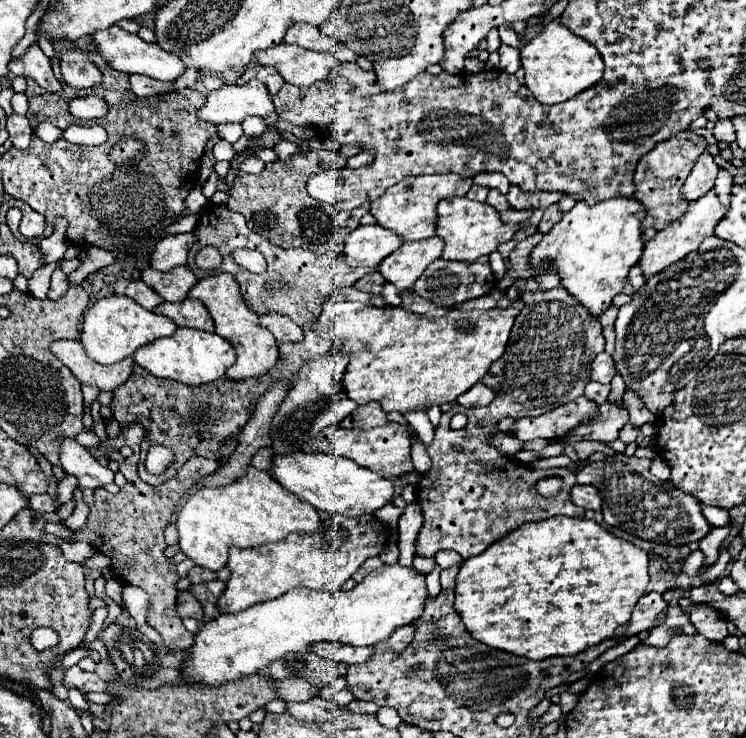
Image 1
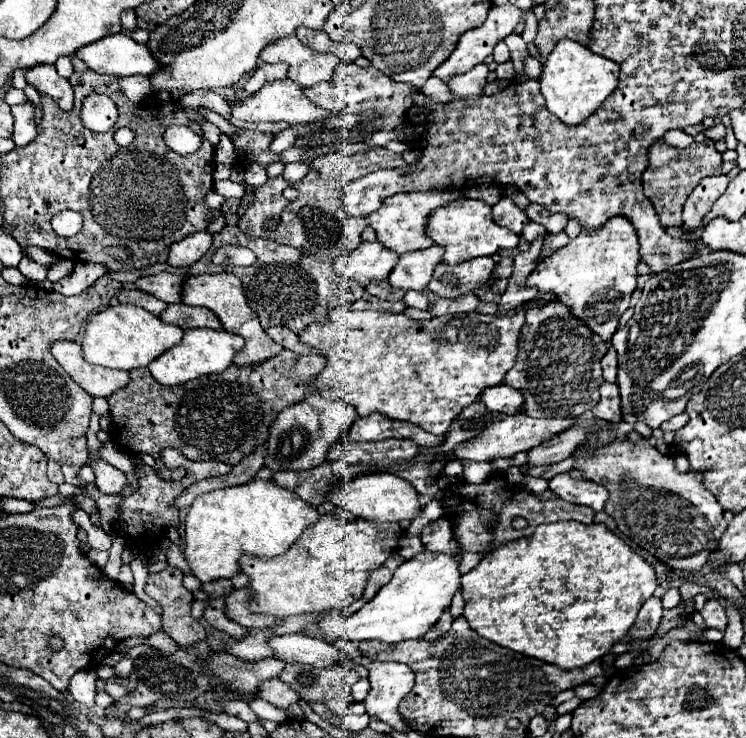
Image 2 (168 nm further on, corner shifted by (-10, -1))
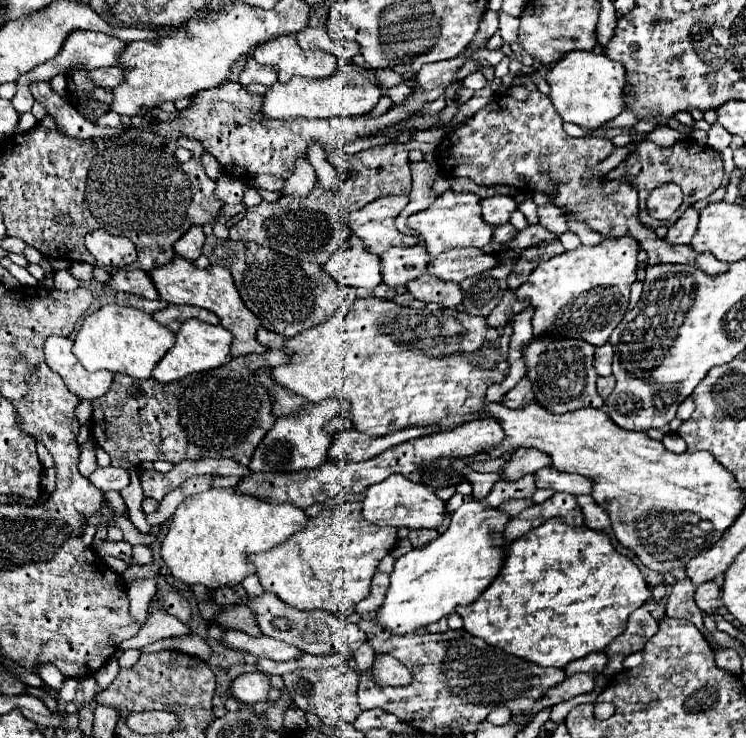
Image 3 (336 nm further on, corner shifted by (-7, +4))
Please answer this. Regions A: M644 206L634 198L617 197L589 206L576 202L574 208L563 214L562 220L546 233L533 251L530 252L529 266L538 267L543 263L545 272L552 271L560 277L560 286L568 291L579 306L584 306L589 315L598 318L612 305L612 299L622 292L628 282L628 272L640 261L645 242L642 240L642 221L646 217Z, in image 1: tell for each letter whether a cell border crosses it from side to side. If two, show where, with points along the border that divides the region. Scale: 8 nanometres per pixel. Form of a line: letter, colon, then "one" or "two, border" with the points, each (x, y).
A: one

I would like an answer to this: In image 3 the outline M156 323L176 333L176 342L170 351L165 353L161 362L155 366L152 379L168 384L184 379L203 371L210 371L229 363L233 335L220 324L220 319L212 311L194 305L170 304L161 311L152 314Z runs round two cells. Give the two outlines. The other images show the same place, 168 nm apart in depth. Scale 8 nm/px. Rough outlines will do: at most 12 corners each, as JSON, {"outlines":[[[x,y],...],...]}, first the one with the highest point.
{"outlines":[[[170,304],[153,313],[156,323],[177,333],[191,318],[220,324],[215,313],[194,305]],[[187,319],[152,379],[174,383],[232,359],[223,325]]]}

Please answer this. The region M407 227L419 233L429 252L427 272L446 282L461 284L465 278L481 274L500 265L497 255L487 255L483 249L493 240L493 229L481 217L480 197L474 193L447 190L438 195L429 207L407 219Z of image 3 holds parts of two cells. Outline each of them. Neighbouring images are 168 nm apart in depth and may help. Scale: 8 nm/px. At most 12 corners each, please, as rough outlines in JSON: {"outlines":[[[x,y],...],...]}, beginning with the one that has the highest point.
{"outlines":[[[447,190],[407,219],[430,258],[484,249],[480,197]],[[455,248],[430,258],[427,272],[461,284],[497,267],[497,255]]]}

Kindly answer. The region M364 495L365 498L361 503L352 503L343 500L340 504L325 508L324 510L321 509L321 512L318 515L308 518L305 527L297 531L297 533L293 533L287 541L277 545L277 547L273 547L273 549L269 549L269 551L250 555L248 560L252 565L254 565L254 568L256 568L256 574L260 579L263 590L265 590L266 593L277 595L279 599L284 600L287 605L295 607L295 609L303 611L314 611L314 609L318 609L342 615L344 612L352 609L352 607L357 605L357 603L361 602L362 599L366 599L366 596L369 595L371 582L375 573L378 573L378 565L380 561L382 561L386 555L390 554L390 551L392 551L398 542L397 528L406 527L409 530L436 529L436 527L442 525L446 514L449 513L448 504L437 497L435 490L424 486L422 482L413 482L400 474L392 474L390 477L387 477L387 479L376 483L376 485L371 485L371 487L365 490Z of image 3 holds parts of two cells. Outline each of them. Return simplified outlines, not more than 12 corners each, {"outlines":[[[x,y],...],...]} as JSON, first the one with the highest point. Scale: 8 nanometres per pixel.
{"outlines":[[[400,474],[365,490],[362,515],[379,527],[442,525],[448,504]],[[341,501],[249,562],[291,607],[344,614],[396,527]]]}

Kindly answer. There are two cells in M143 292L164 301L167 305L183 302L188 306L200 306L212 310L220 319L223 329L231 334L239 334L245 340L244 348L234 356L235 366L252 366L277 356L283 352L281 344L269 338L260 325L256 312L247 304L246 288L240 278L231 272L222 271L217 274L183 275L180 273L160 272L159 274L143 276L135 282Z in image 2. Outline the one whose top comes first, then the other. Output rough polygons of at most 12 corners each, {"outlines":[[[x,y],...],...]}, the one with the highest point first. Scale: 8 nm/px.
{"outlines":[[[231,272],[188,275],[182,301],[212,310],[244,348],[235,366],[283,352]],[[188,275],[143,276],[139,290],[171,305],[182,301]]]}

